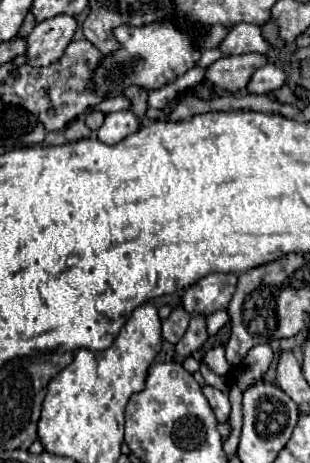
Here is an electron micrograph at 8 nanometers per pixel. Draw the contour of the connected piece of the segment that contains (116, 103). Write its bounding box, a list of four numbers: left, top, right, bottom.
[84,95,130,115]

